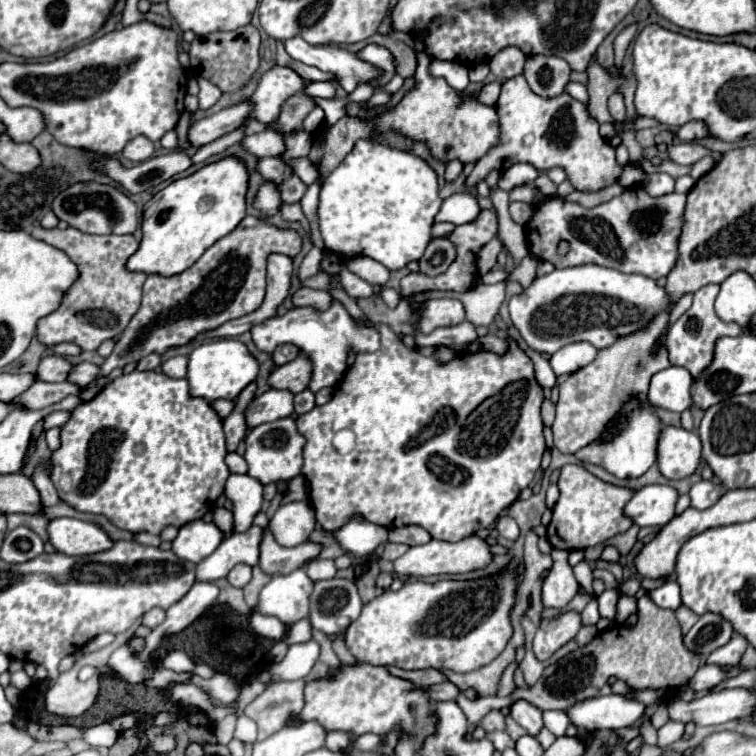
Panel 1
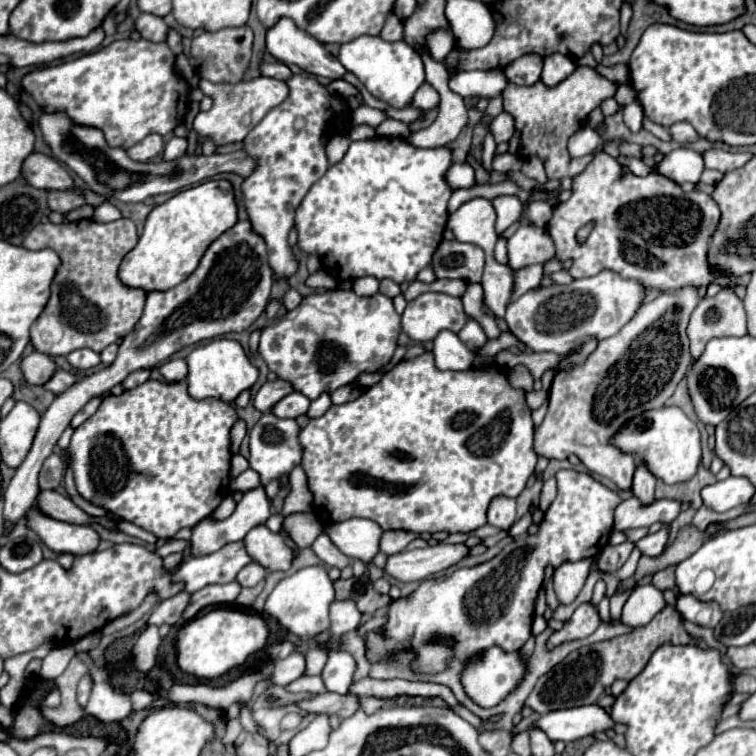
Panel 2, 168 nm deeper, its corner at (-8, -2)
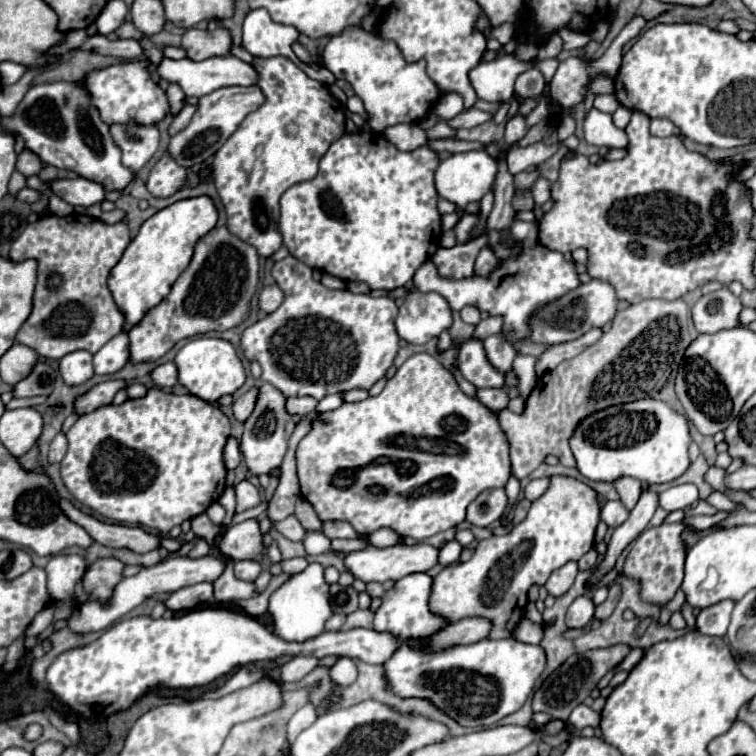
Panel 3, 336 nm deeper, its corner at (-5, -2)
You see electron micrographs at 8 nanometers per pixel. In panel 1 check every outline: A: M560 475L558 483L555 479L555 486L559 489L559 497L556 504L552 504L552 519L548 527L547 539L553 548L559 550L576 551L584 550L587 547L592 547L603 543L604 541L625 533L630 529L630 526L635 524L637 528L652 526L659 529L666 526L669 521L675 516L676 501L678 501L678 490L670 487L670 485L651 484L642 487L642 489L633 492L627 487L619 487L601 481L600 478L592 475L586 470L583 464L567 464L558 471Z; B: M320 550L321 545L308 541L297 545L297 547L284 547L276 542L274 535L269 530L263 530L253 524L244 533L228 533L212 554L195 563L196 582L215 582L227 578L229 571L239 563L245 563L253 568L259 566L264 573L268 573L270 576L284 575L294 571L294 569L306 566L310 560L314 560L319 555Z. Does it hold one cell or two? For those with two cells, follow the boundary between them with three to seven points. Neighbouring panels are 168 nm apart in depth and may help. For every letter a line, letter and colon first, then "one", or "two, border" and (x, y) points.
A: two, border (633, 492), (625, 503), (622, 512), (631, 520), (632, 524)
B: two, border (265, 530), (259, 541), (258, 565)

